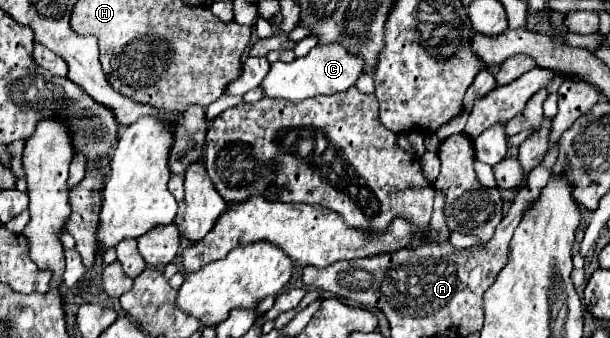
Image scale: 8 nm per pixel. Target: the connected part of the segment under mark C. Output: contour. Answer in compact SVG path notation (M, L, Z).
M328 43L328 45L316 45L308 55L298 57L292 63L282 63L282 61L272 63L266 79L262 81L262 89L268 97L280 97L298 103L308 97L334 95L346 91L358 81L362 73L364 73L364 59L352 55L344 45Z

